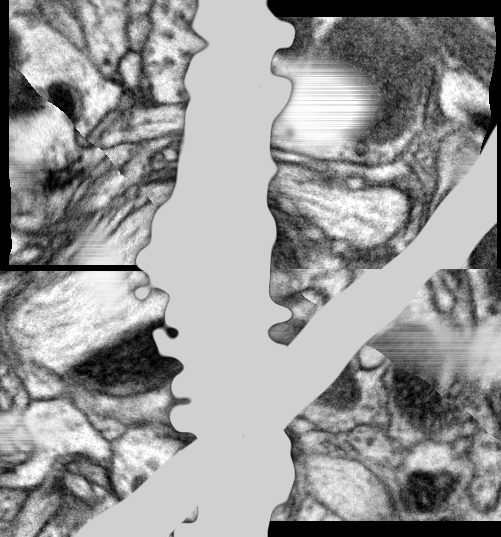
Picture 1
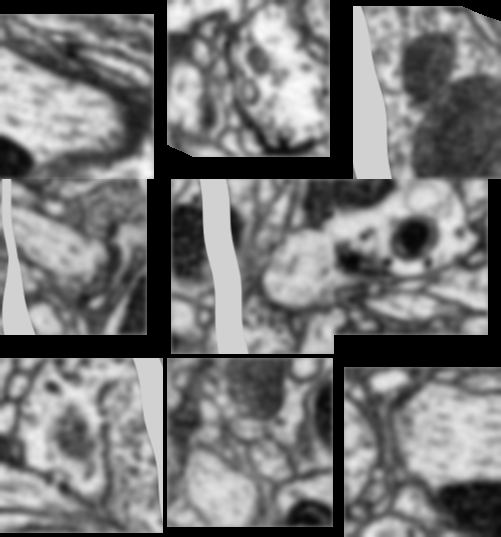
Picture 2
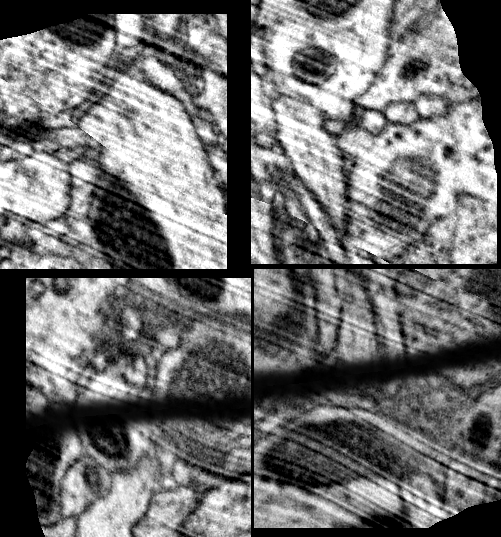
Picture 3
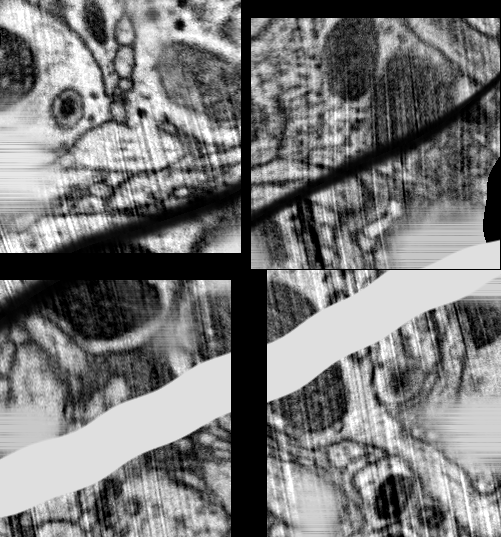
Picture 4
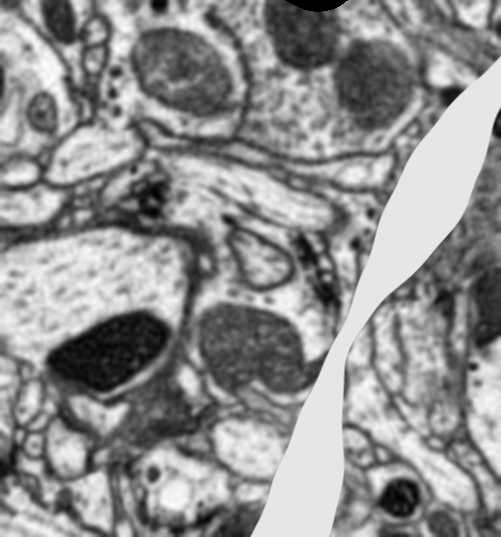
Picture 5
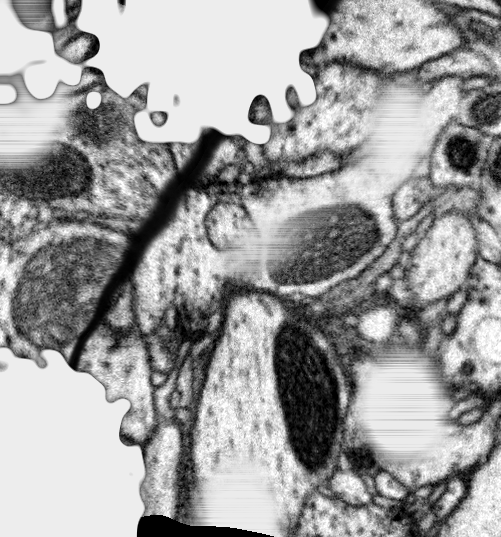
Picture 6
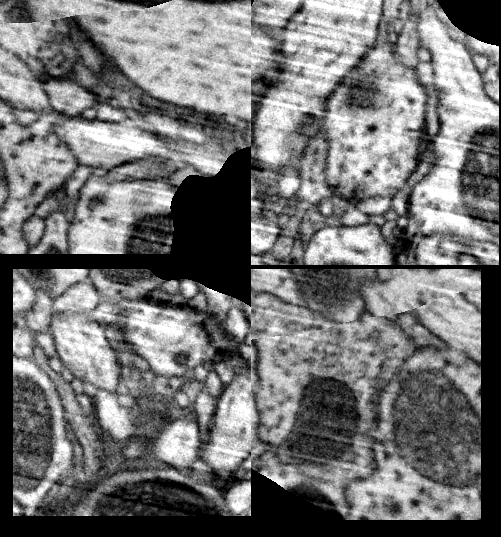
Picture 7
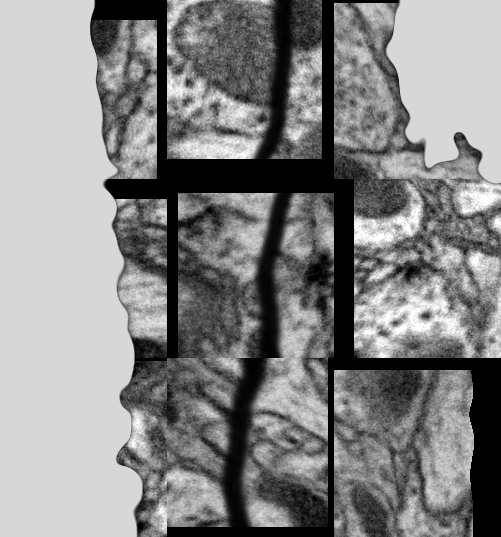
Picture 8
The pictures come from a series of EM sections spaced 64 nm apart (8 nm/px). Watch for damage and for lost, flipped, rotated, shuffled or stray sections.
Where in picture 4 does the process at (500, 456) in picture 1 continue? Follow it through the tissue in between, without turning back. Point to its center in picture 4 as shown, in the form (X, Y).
(485, 474)

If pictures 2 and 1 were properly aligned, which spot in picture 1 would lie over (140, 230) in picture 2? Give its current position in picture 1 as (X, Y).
(465, 156)

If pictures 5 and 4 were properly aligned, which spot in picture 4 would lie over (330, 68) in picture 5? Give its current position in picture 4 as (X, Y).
(371, 100)

